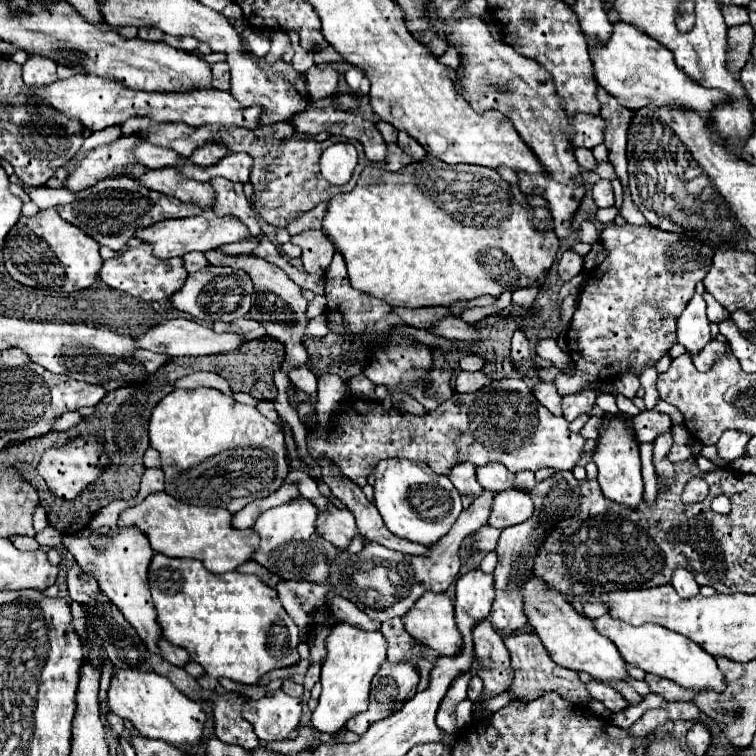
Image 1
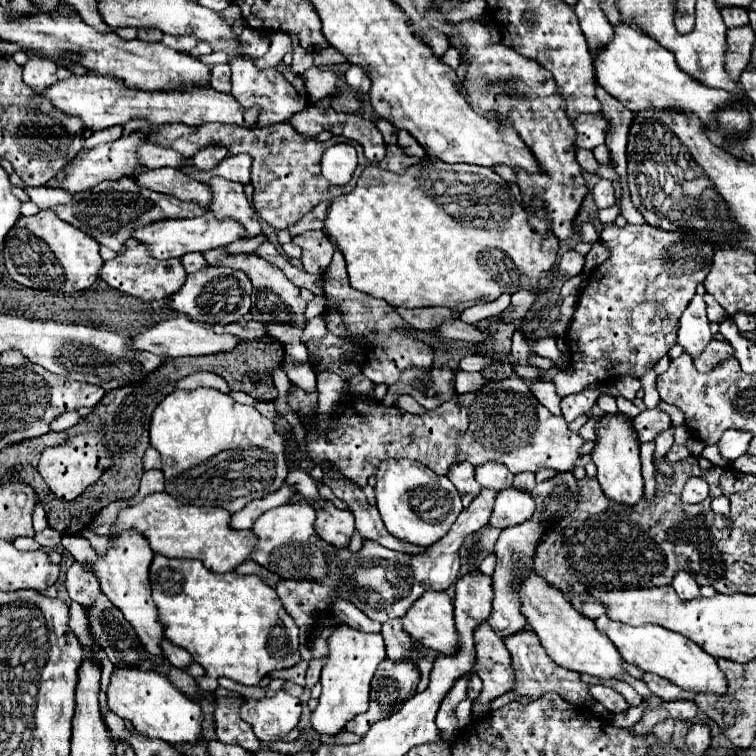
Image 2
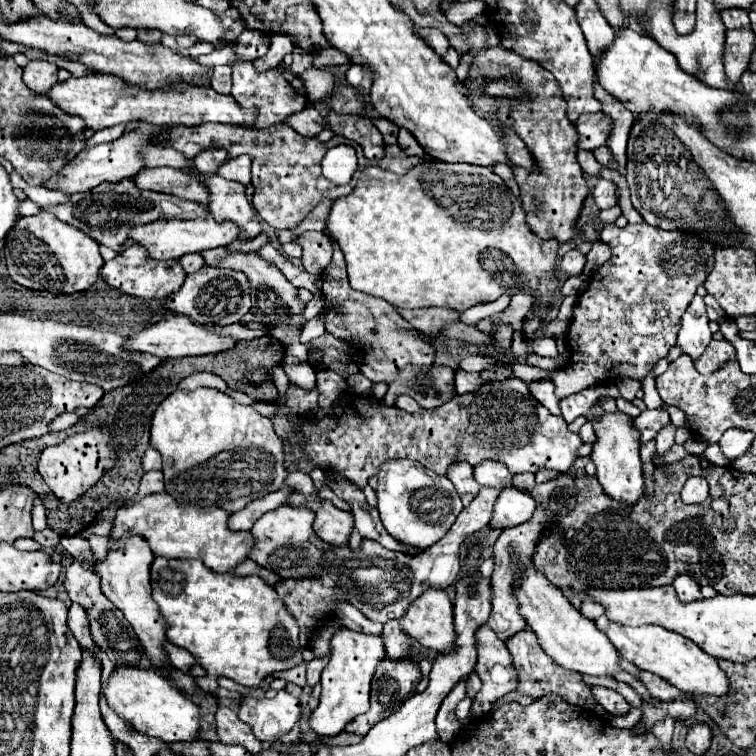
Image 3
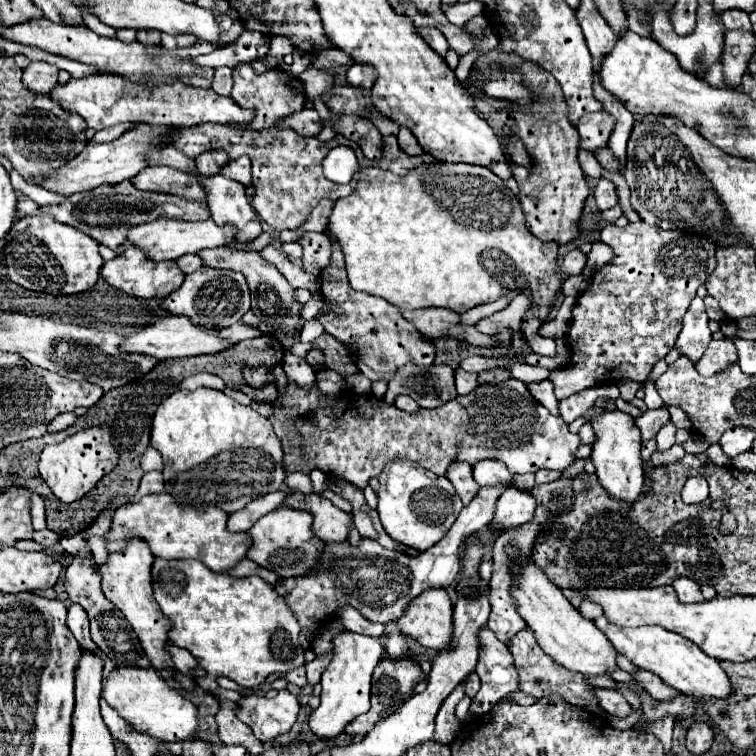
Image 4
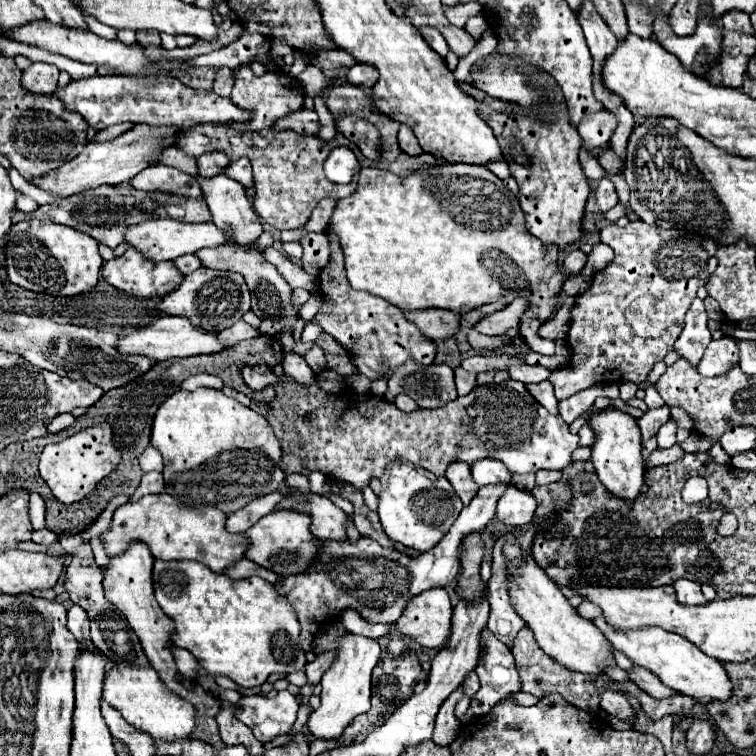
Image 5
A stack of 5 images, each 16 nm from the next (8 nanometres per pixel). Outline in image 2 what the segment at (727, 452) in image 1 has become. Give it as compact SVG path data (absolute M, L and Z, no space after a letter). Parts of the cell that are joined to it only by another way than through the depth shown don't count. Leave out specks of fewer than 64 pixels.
M726 430L718 442L720 454L726 460L736 460L738 456L746 454L752 438L754 438L754 434L744 432L744 430Z

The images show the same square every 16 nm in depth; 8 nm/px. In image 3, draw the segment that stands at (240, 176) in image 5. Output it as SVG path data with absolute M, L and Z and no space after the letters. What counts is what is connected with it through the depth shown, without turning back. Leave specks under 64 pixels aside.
M248 156L230 158L230 160L226 160L226 162L220 166L220 170L218 170L216 174L248 186L248 184L250 184L250 158L248 158Z

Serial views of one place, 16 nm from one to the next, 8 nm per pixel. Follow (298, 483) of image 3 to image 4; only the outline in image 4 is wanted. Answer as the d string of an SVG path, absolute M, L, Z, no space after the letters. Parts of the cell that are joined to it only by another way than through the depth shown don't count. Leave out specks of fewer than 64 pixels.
M292 472L292 474L288 474L286 476L286 484L290 486L290 488L296 488L296 490L300 490L300 492L304 492L304 494L310 494L312 490L312 486L310 486L310 478L306 476L306 474L302 474L302 472Z

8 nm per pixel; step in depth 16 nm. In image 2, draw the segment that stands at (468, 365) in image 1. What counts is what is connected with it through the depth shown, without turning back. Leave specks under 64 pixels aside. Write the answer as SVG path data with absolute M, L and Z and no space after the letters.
M470 354L470 356L460 360L460 368L466 370L466 372L480 372L488 364L492 364L492 360L488 360L486 356L480 356L480 354Z

